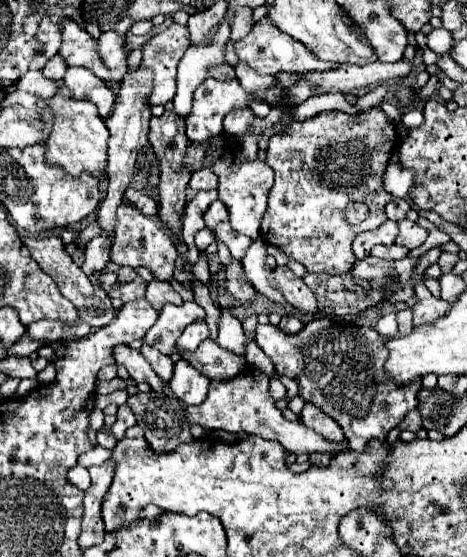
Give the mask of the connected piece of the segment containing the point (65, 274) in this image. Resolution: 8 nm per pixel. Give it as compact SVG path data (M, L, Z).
M22 237L22 241L24 241L24 245L30 249L30 255L34 257L34 261L42 267L44 273L48 273L48 275L56 281L60 293L62 293L66 299L70 299L70 301L78 307L78 313L82 315L82 319L84 319L90 327L100 329L100 327L108 325L108 323L114 319L116 311L114 311L114 307L112 307L112 303L110 303L110 297L106 295L104 289L92 285L90 277L88 277L88 275L72 261L72 257L66 253L66 247L64 247L64 243L62 243L60 237L46 237L46 239Z

